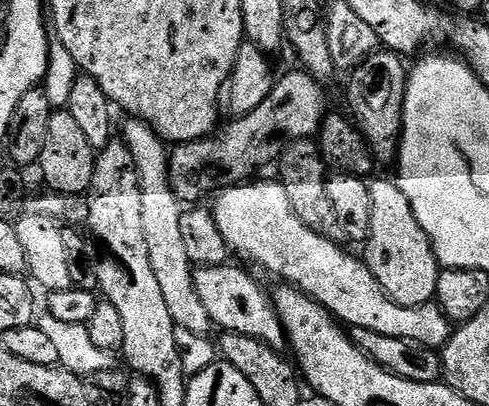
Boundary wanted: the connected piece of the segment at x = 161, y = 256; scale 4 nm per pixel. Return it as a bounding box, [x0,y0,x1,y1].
[122,120,214,336]

